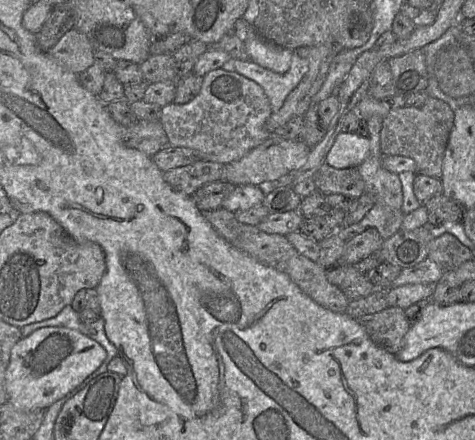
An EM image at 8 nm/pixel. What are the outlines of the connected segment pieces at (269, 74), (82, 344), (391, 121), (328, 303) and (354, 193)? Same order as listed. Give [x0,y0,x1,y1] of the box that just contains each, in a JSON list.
[[221,51,309,113],[5,327,107,411],[380,97,454,179],[201,208,350,313],[312,162,365,199]]

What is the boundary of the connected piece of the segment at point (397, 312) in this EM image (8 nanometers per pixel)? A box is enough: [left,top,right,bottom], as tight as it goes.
[356,307,412,355]

